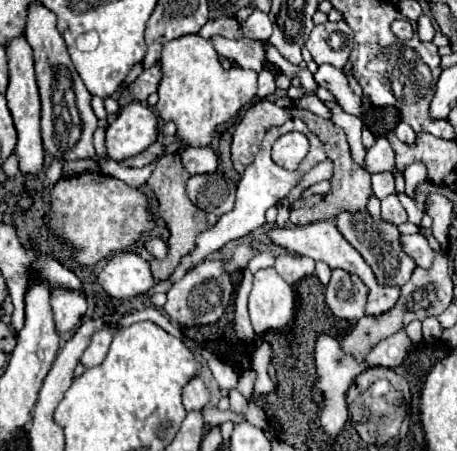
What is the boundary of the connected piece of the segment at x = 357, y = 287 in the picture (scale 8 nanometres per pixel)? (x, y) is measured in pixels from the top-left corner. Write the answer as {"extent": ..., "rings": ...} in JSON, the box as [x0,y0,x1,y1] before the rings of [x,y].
{"extent":[326,270,368,320],"rings":[[[346,270],[332,272],[332,280],[326,288],[326,304],[336,318],[360,320],[364,316],[366,296],[368,288],[358,276]]]}

